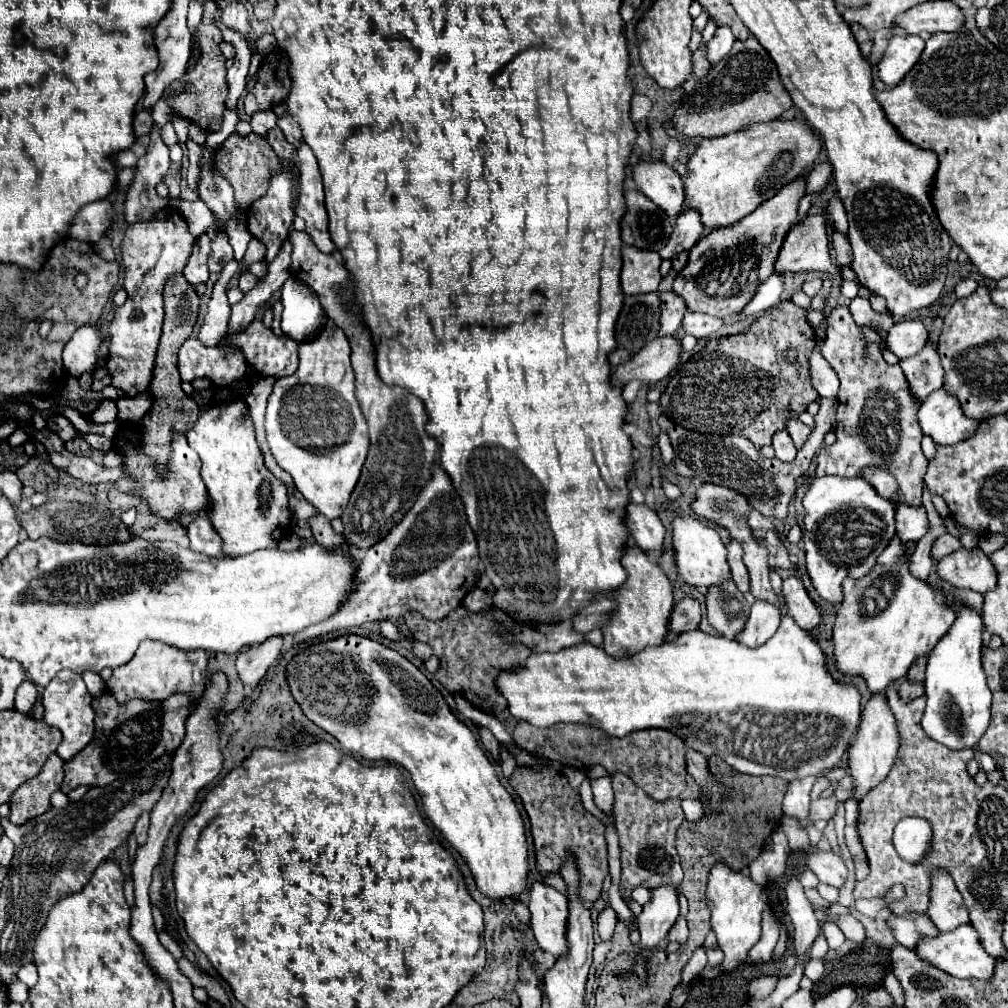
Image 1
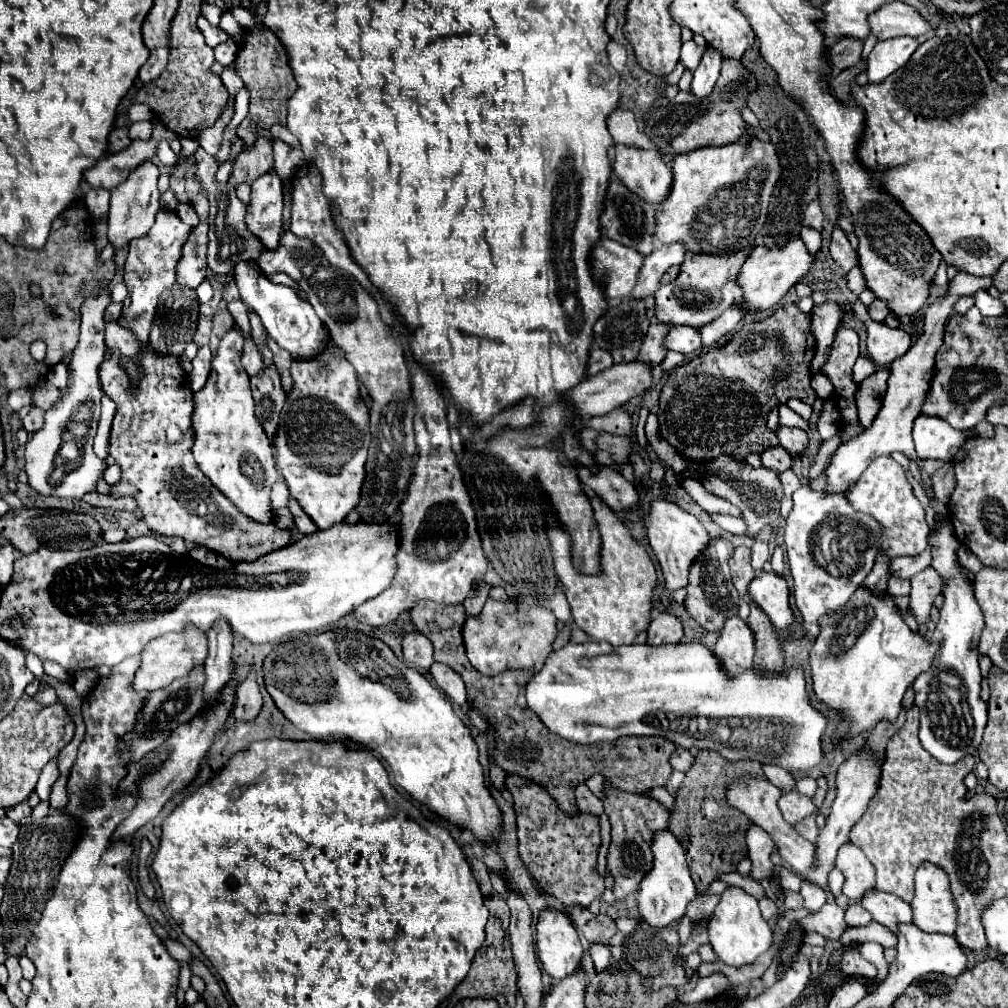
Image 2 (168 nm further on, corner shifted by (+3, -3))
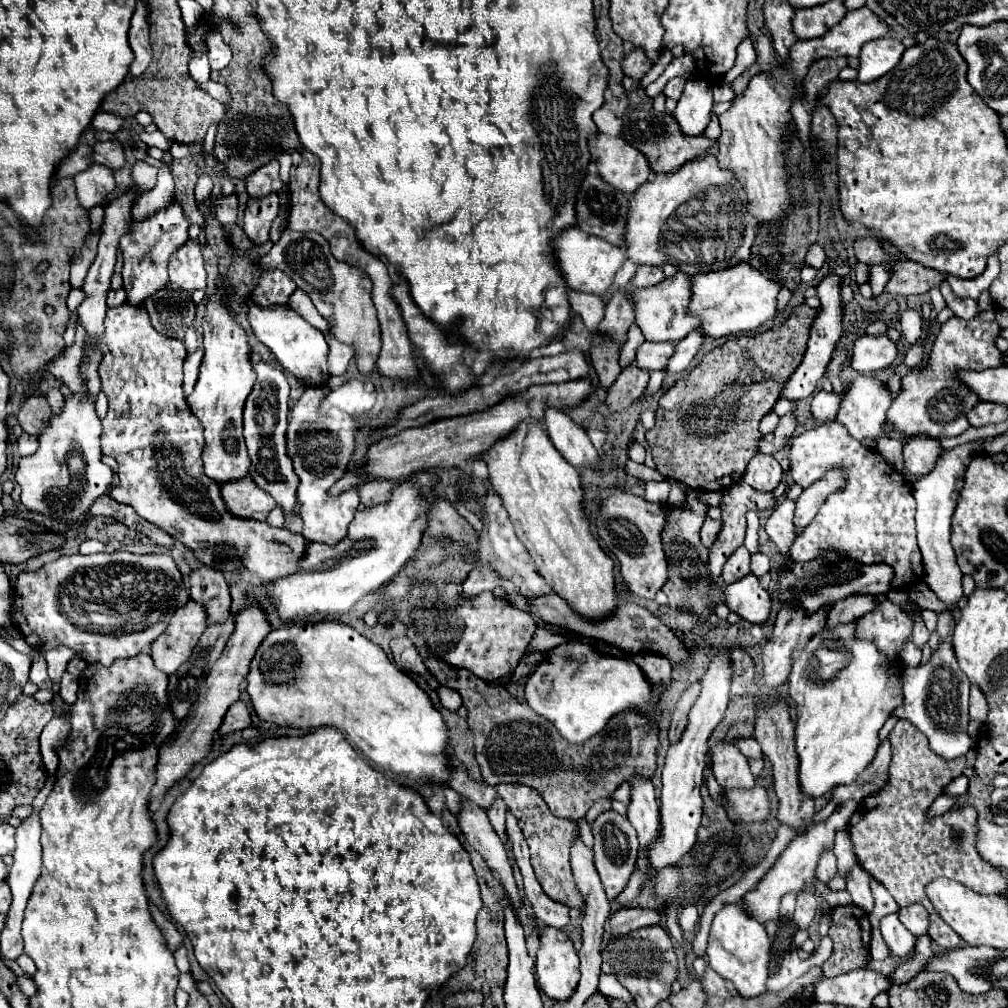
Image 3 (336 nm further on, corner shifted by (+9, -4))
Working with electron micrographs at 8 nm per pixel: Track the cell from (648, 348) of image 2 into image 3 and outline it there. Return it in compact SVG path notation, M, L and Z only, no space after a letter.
M635 364L627 366L619 374L617 382L609 388L605 404L609 406L611 412L623 412L623 410L627 410L631 406L631 402L637 400L643 394L647 382L649 382L649 372L637 368Z

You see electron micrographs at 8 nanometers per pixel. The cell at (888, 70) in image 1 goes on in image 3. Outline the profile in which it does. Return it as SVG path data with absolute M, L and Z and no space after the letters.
M891 36L867 42L859 54L857 80L873 82L881 78L883 74L887 74L889 70L893 70L899 64L903 52L905 52L905 46L901 44L901 40L891 38Z

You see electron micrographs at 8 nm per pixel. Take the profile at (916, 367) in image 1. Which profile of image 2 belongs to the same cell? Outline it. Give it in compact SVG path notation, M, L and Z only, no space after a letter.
M959 271L957 277L949 285L949 295L937 303L933 303L925 311L925 327L921 337L915 341L915 345L897 361L891 363L891 377L887 381L887 393L881 405L881 411L877 413L875 421L871 423L869 429L865 429L861 435L853 437L851 441L843 443L827 469L829 477L829 493L845 493L849 485L853 485L859 475L869 467L869 463L879 457L879 455L891 455L895 451L903 453L907 459L913 463L919 463L921 459L915 457L915 447L911 439L911 427L915 417L919 415L919 405L923 405L923 397L927 397L927 381L931 379L931 373L935 373L935 353L943 341L943 331L949 315L953 313L953 305L957 297L961 295L973 295L977 289L989 289L993 285L991 277L975 277L969 273Z

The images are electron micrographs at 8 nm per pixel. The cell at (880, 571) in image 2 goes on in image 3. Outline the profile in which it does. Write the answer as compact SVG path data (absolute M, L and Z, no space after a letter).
M851 596L845 598L837 604L833 604L833 610L829 610L829 620L827 620L827 628L831 630L837 624L847 624L851 620L861 618L863 614L871 612L877 608L877 602L873 600L873 596Z

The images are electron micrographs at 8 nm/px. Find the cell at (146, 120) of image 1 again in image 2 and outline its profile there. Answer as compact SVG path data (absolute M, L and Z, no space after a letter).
M117 127L109 135L109 153L117 153L117 151L129 147L129 143L131 143L129 129L127 127Z

